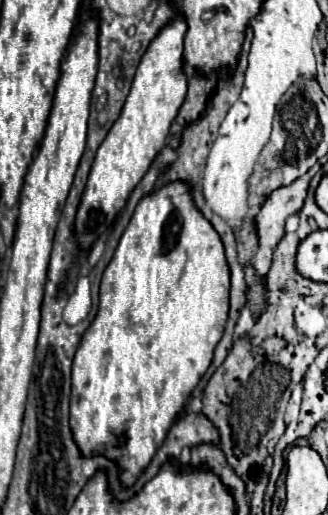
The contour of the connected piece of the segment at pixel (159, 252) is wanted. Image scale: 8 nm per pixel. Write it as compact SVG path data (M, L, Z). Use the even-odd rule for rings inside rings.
M168 182L168 184L152 190L150 194L146 194L146 198L142 198L142 202L138 202L138 206L130 218L130 224L126 226L126 230L118 242L118 248L116 248L110 264L104 270L102 284L100 284L100 308L98 308L94 322L90 324L90 328L82 336L82 342L80 342L80 348L74 356L74 366L72 366L70 426L72 426L74 440L76 440L78 448L82 450L82 454L86 454L86 456L104 454L104 456L116 460L122 468L120 478L122 478L124 486L132 486L136 482L136 478L140 476L140 472L150 464L152 456L162 446L170 426L176 422L180 410L184 408L188 396L192 394L192 390L196 388L196 384L204 376L204 372L208 370L208 366L212 362L214 348L216 348L218 340L222 338L222 332L226 326L228 308L230 308L228 300L230 300L230 270L228 270L224 246L222 246L222 240L218 238L218 232L214 230L214 226L210 226L210 222L194 206L190 186L186 186L186 182ZM122 434L126 436L126 442L122 446L116 446L118 436L122 436Z

